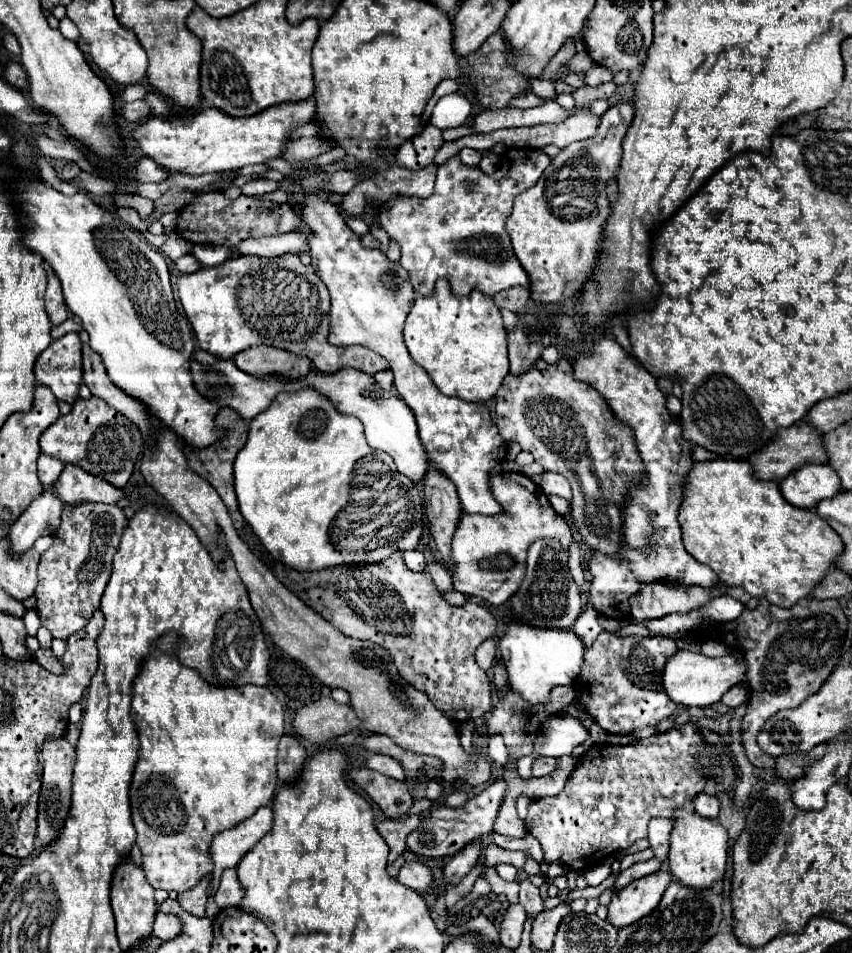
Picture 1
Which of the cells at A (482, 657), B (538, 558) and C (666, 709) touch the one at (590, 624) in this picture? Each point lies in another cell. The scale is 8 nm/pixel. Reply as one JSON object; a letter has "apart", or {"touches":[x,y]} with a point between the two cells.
{"A":"apart","B":{"touches":[578,616]},"C":{"touches":[593,641]}}

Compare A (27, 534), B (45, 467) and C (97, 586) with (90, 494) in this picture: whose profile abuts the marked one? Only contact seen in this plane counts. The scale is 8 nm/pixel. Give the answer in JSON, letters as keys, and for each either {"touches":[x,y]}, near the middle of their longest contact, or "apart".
{"A":{"touches":[57,495]},"B":{"touches":[58,476]},"C":{"touches":[91,502]}}

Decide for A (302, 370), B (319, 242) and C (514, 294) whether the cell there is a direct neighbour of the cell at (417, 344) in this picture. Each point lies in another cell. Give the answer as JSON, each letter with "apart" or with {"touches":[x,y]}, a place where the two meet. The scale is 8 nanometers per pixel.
{"A":"apart","B":{"touches":[425,369]},"C":{"touches":[494,303]}}

